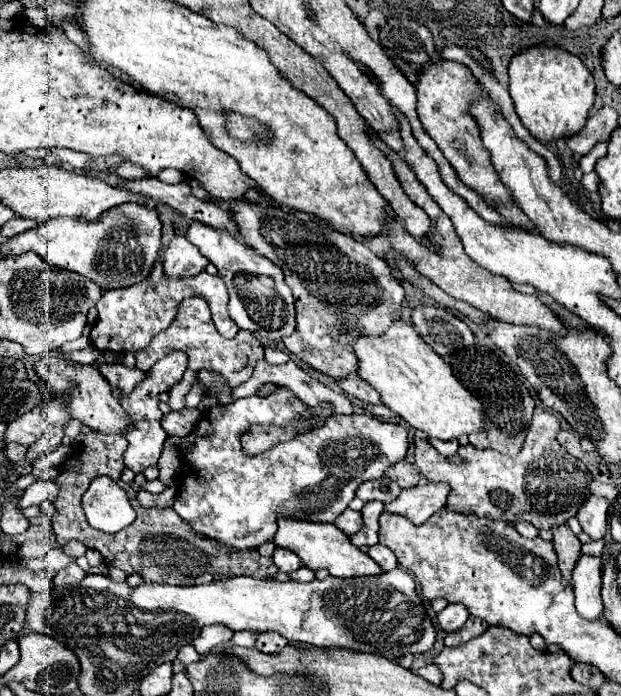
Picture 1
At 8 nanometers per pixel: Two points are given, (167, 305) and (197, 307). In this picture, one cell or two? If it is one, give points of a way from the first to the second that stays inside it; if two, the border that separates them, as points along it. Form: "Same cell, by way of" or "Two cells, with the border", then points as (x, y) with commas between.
Two cells, with the border (159, 332), (162, 332), (171, 325), (171, 322), (173, 322), (177, 315), (178, 305), (185, 298), (192, 297), (201, 297), (207, 301), (216, 328)

